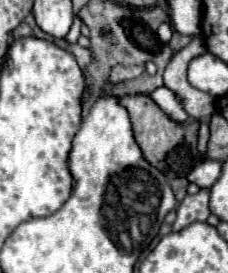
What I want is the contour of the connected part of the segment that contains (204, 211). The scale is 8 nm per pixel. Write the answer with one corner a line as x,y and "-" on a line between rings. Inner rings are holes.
200,189
196,195
186,195
184,201
178,205
178,211
176,211
178,215
176,215
176,221
172,225
174,231
180,231
186,225
196,223
196,221
206,221
210,217
208,201
210,201
208,189

